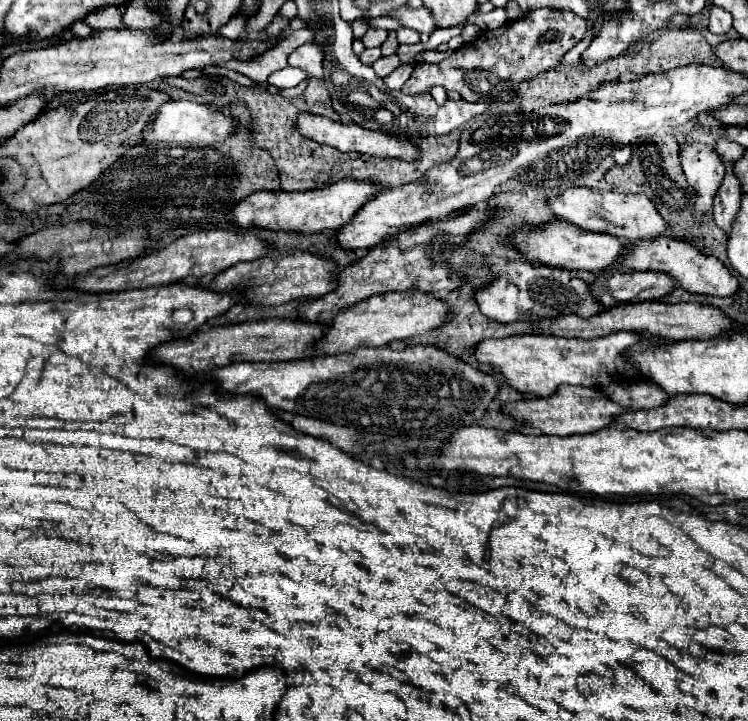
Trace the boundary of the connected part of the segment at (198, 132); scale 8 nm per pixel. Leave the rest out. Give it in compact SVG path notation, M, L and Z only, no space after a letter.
M170 100L164 102L158 110L158 116L148 124L142 132L144 142L166 142L166 144L188 144L188 146L212 146L224 142L232 134L232 120L226 118L222 112L212 112L200 102L194 100Z

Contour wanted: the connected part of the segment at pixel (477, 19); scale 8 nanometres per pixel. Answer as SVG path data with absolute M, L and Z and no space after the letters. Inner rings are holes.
M505 7L495 8L486 14L472 14L467 22L476 24L481 30L494 30L507 22L507 11Z

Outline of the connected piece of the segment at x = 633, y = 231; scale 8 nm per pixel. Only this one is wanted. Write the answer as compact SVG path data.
M588 186L568 188L564 194L550 196L548 206L552 214L560 220L566 220L578 228L586 228L590 232L606 232L620 240L638 240L638 238L656 238L666 234L668 224L656 212L654 204L642 194L620 194L612 190L596 190Z

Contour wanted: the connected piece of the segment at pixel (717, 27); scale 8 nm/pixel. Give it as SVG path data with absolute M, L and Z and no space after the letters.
M712 6L708 30L712 34L726 34L730 28L732 28L732 16L730 16L730 12L726 12L726 10L718 8L718 6Z

